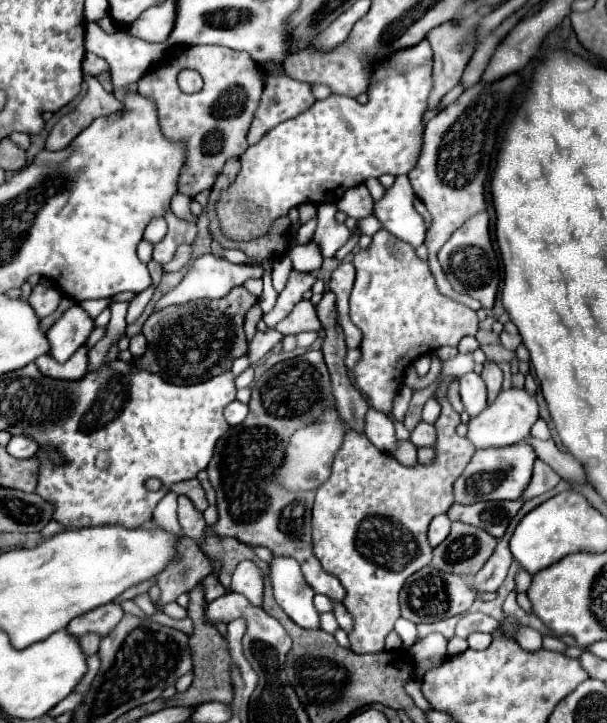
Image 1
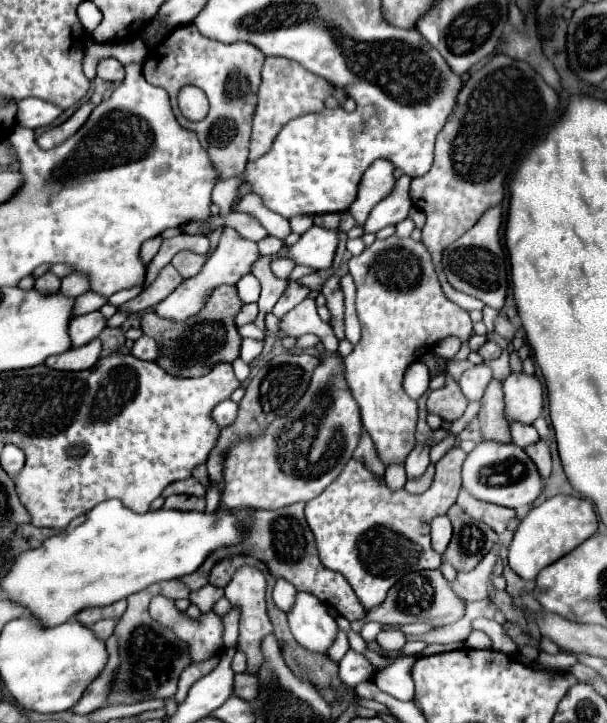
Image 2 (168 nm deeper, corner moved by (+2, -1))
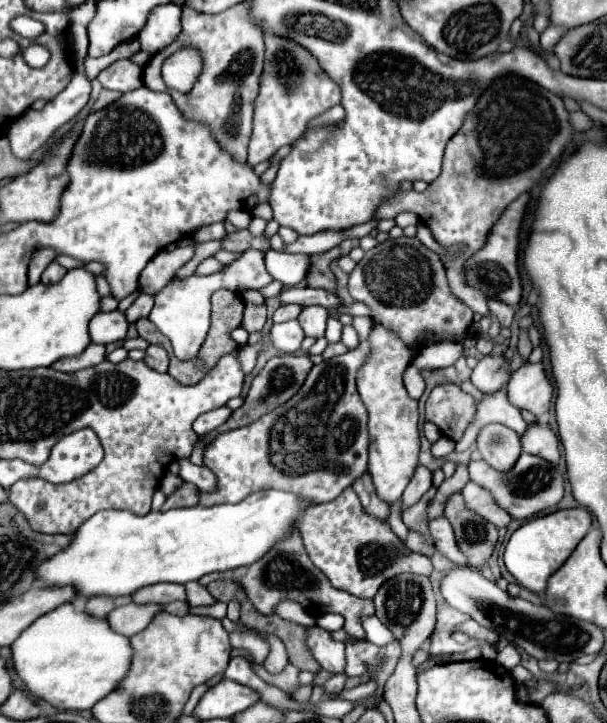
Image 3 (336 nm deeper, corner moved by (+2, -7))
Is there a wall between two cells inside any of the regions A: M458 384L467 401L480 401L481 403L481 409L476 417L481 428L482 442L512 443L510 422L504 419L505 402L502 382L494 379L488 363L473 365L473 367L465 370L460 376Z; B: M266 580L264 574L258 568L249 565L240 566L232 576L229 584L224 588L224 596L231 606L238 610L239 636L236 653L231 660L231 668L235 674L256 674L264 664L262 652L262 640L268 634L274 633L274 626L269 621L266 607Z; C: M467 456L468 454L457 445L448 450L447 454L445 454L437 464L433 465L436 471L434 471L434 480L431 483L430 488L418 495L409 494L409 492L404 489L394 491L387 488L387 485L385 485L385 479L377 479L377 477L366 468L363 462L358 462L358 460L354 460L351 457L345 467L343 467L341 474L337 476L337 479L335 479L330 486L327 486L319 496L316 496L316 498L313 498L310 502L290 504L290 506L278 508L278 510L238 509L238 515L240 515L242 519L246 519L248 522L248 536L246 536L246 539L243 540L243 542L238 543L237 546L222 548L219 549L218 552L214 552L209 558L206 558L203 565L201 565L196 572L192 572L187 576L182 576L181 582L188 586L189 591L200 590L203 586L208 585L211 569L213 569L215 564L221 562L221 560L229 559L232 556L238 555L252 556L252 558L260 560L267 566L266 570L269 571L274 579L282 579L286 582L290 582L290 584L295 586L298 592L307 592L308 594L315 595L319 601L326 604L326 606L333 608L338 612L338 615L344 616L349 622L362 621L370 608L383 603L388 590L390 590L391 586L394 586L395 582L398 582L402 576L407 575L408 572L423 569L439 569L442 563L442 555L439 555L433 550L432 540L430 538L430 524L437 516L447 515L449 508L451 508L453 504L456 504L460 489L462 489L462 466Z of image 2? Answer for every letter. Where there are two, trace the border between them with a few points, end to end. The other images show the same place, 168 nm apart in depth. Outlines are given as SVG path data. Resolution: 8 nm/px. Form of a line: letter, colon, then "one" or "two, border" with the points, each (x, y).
A: two, border (493, 379), (487, 384), (480, 401)
B: two, border (236, 650), (239, 649), (244, 654), (247, 672)
C: two, border (305, 503), (303, 514), (313, 534), (318, 559), (346, 580), (366, 611)

